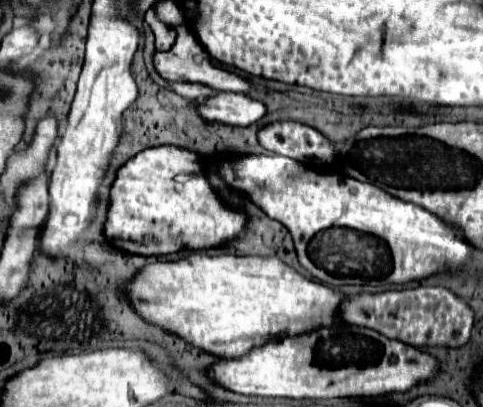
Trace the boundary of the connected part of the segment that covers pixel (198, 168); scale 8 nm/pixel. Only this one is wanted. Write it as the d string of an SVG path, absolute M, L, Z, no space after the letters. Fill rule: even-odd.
M162 145L162 147L150 147L140 151L136 157L132 157L126 165L118 169L116 181L110 189L110 211L108 211L108 221L106 221L106 235L108 239L118 247L128 253L138 253L138 255L166 255L166 253L176 253L182 247L186 249L214 249L224 245L226 241L238 237L246 229L246 213L240 209L230 207L224 203L214 189L214 185L208 181L208 175L204 171L206 159L190 149L176 147L176 145ZM178 173L198 173L192 181L176 181Z

